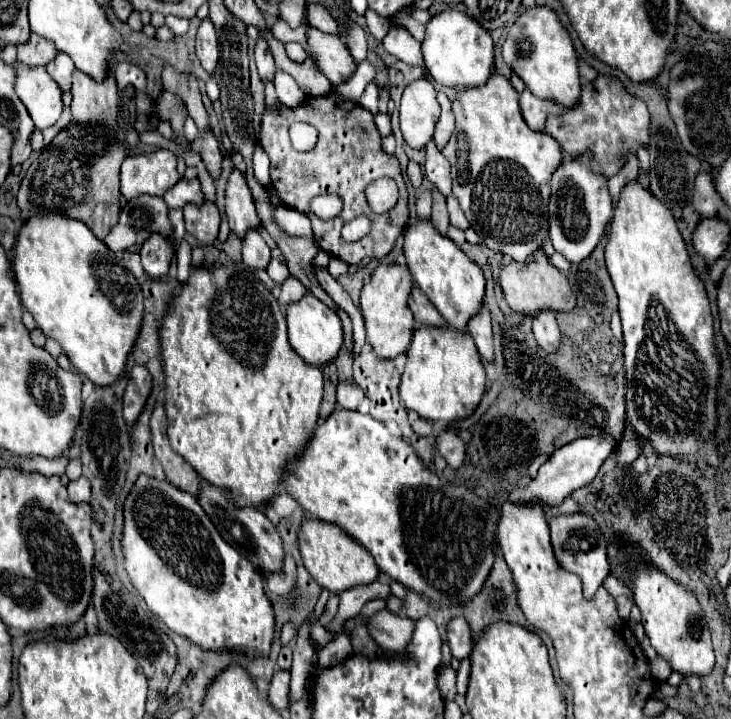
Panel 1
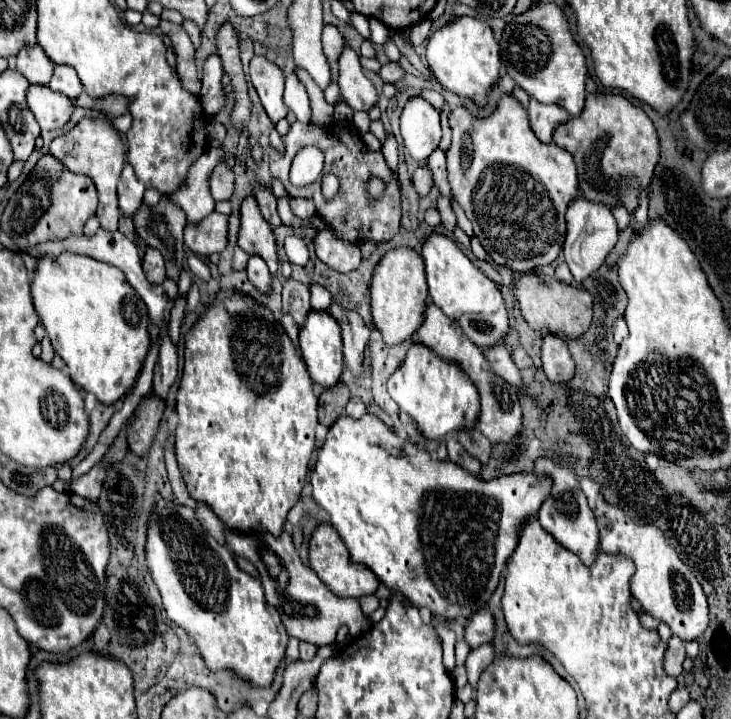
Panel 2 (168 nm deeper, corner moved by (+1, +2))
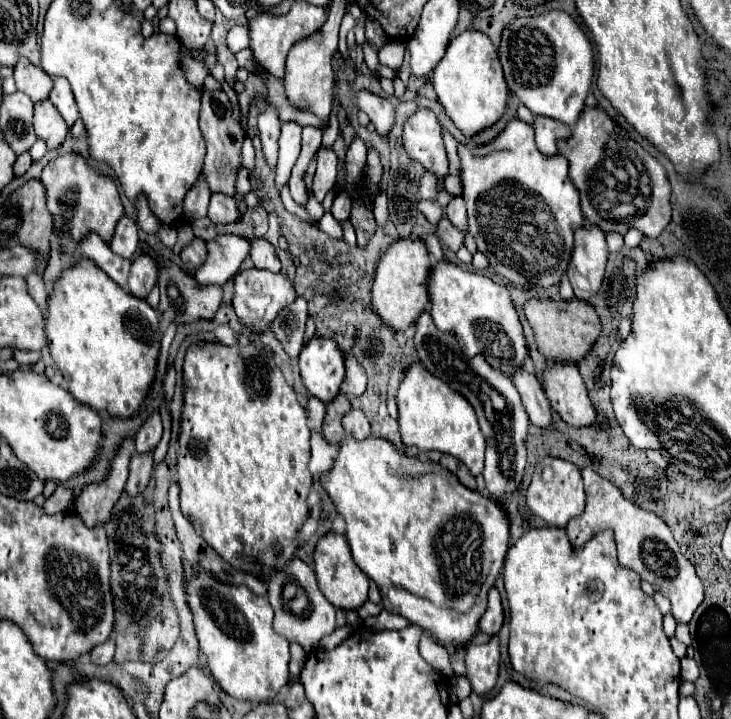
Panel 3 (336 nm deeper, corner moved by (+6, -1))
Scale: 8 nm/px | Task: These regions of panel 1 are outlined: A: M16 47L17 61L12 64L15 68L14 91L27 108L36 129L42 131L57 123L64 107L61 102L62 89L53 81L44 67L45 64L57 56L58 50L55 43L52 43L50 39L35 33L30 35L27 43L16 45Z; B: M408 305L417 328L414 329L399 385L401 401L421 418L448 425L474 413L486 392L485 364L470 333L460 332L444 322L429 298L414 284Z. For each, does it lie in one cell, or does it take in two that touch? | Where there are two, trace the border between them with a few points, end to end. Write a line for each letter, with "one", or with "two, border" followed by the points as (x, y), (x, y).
A: two, border (17, 60), (28, 66), (43, 66)
B: two, border (445, 323), (442, 325), (421, 324), (417, 327)

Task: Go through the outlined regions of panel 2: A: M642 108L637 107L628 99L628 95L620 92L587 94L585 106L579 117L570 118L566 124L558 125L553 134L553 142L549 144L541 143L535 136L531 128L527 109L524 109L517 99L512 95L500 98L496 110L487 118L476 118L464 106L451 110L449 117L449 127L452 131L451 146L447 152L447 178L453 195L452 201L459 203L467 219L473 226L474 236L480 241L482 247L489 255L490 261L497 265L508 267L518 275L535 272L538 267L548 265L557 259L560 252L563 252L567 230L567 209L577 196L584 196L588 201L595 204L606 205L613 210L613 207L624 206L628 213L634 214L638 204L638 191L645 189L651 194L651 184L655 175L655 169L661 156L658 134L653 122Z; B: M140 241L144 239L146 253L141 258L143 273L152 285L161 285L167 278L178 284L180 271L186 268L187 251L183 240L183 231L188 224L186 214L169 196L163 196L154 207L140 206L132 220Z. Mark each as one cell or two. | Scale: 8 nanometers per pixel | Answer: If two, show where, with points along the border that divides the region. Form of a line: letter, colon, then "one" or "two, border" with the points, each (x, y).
A: two, border (552, 142), (561, 146), (573, 159), (578, 180), (578, 192), (580, 194)
B: two, border (146, 246), (149, 245), (155, 248), (161, 254), (164, 262), (164, 274), (167, 277)

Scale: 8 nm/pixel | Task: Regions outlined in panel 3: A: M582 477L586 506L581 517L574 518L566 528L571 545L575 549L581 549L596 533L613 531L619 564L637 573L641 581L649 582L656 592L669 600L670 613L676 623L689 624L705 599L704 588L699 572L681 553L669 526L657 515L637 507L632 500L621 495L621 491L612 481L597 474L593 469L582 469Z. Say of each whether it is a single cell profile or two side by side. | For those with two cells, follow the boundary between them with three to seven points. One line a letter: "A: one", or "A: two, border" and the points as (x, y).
A: one

